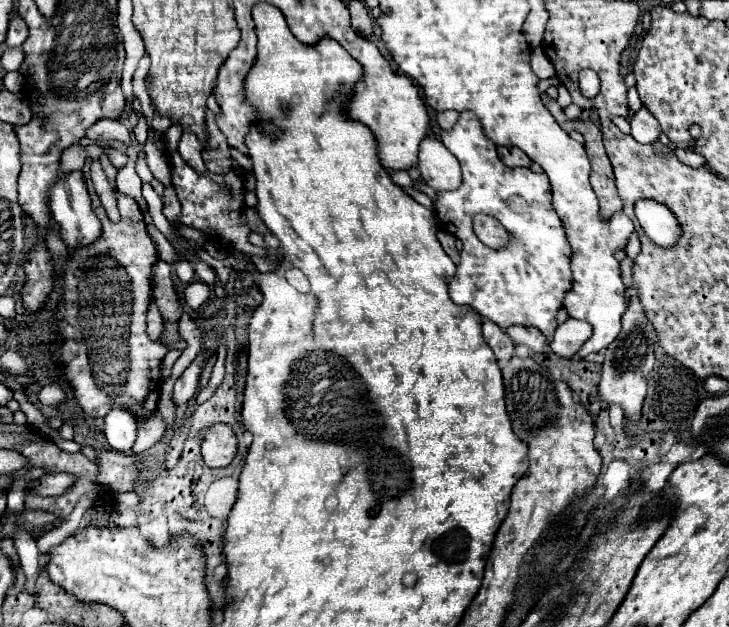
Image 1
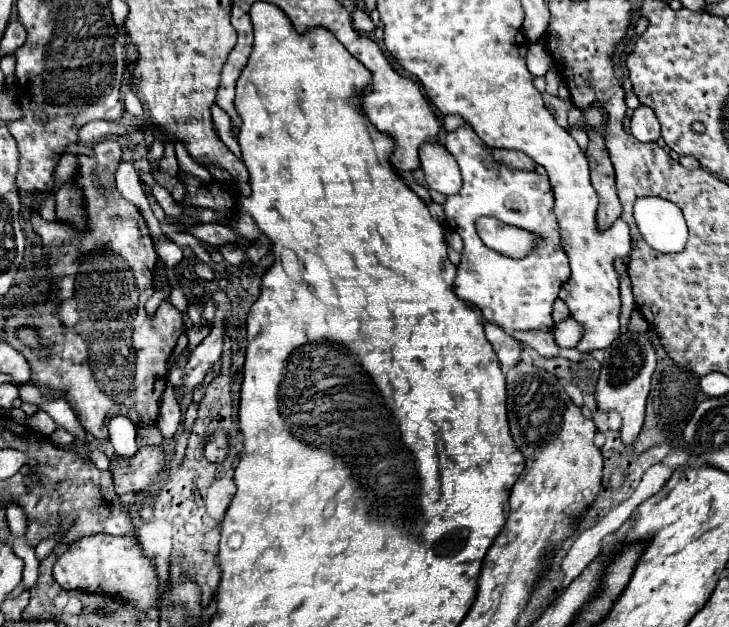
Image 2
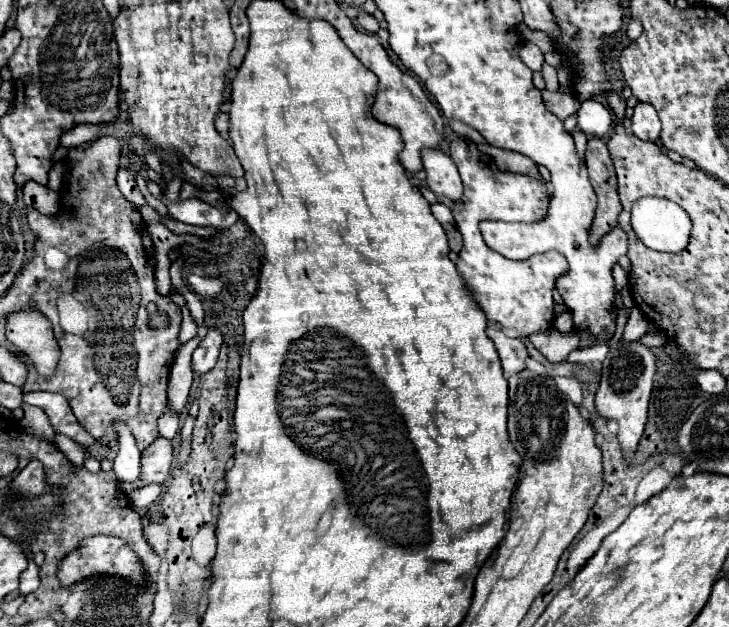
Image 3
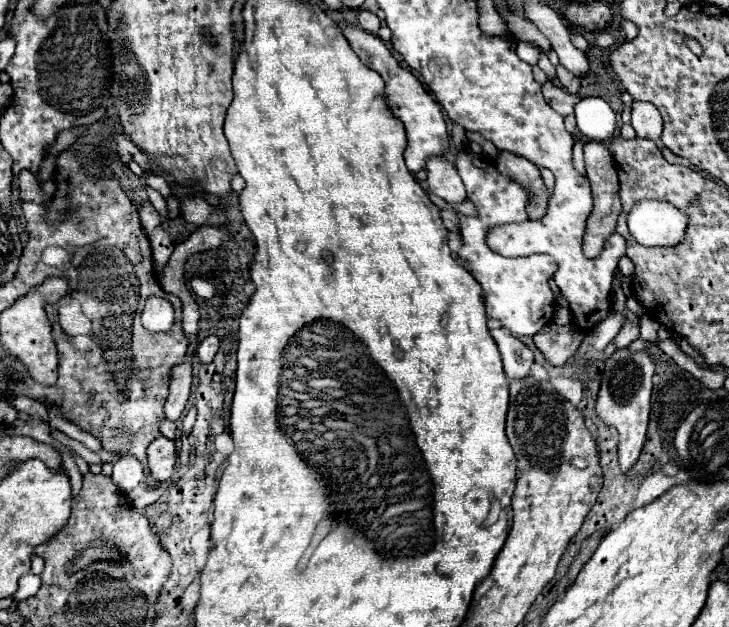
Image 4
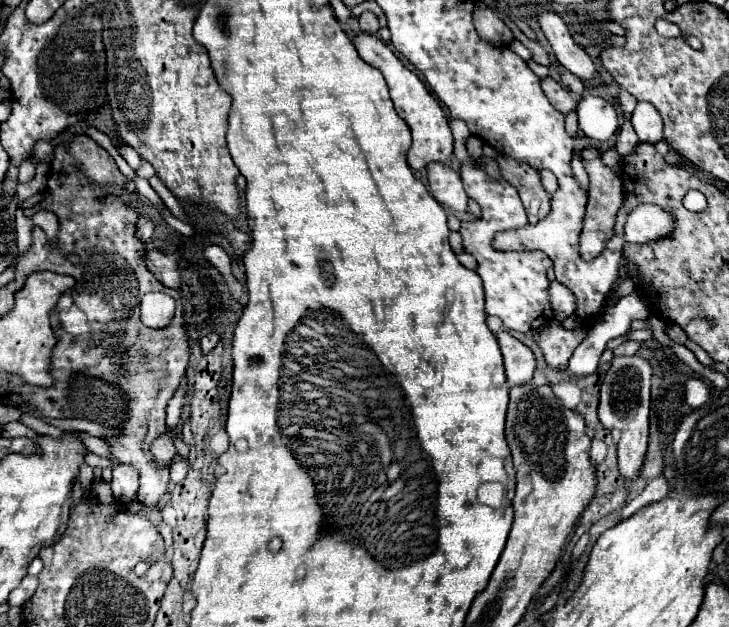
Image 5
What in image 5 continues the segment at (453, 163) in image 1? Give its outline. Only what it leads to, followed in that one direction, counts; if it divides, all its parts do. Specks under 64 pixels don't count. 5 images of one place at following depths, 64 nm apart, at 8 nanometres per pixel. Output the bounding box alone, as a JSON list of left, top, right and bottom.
[428,164,468,212]

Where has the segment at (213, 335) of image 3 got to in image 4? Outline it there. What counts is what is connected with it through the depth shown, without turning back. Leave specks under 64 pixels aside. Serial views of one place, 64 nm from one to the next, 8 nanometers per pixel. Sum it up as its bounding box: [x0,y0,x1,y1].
[196,336,218,362]

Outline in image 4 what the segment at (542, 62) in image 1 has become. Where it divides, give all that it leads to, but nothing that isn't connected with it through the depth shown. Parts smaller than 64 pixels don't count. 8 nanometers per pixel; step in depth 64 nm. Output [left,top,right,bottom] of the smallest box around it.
[516,42,538,64]

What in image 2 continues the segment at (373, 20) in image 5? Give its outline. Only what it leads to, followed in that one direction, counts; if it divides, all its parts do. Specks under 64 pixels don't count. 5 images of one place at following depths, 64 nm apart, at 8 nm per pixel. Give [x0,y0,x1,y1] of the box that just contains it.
[354,8,376,34]

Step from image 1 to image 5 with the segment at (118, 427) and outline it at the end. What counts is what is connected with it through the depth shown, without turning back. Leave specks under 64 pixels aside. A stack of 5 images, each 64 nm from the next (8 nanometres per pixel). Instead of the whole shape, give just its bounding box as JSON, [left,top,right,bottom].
[112,464,138,504]

